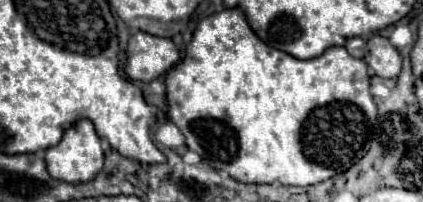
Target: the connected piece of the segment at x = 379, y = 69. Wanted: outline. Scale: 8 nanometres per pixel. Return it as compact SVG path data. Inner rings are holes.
M373 35L367 41L365 63L371 67L371 71L377 77L383 77L383 79L397 77L401 73L401 55L399 55L399 51L389 43L387 37L381 37L381 35Z

